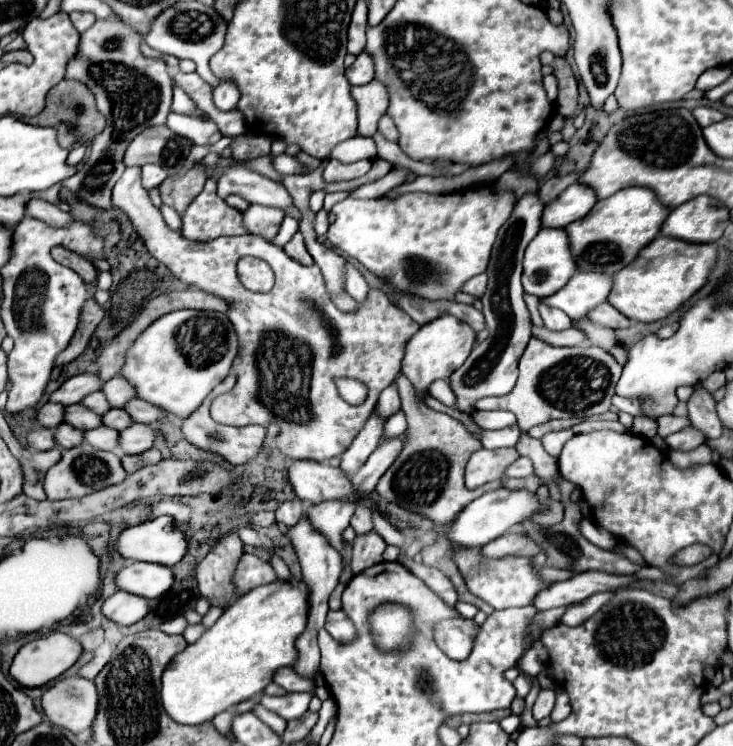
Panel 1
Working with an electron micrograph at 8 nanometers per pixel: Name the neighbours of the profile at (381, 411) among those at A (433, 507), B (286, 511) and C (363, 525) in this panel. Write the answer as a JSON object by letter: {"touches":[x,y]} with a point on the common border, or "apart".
{"A":{"touches":[398,395]},"B":"apart","C":"apart"}

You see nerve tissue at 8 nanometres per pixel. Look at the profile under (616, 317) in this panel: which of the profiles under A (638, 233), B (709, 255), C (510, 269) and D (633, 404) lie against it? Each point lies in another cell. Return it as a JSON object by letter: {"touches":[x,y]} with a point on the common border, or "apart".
{"A":"apart","B":{"touches":[619,311]},"C":"apart","D":"apart"}

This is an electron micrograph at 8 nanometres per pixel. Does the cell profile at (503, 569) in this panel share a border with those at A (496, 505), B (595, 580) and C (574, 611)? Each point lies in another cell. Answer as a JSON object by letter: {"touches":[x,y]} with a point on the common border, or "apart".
{"A":{"touches":[466,548]},"B":{"touches":[537,593]},"C":"apart"}

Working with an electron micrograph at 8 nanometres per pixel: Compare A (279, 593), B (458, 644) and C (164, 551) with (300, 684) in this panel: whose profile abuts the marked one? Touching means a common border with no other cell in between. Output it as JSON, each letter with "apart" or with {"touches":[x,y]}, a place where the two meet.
{"A":{"touches":[281,667]},"B":"apart","C":"apart"}

